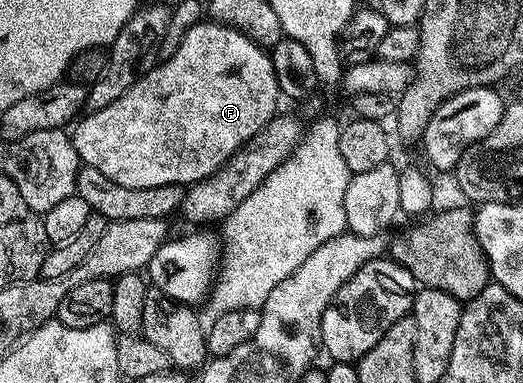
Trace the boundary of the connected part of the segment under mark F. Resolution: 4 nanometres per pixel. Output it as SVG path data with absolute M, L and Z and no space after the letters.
M199 21L185 33L173 57L146 71L113 105L84 114L72 130L72 143L84 166L98 169L125 189L156 185L202 184L221 169L274 116L281 102L280 82L272 56L240 31Z

